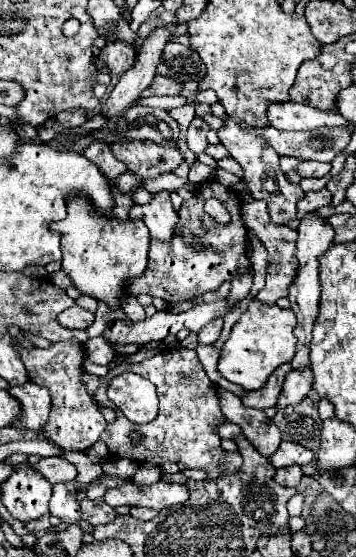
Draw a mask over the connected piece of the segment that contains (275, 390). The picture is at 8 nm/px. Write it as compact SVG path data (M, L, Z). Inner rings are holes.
M284 365L280 369L276 369L272 373L272 377L268 379L268 383L260 389L260 391L244 391L242 393L242 403L246 407L254 407L254 409L268 409L268 407L274 407L276 405L276 399L282 391L282 381L284 381L284 375L290 371L290 365Z

